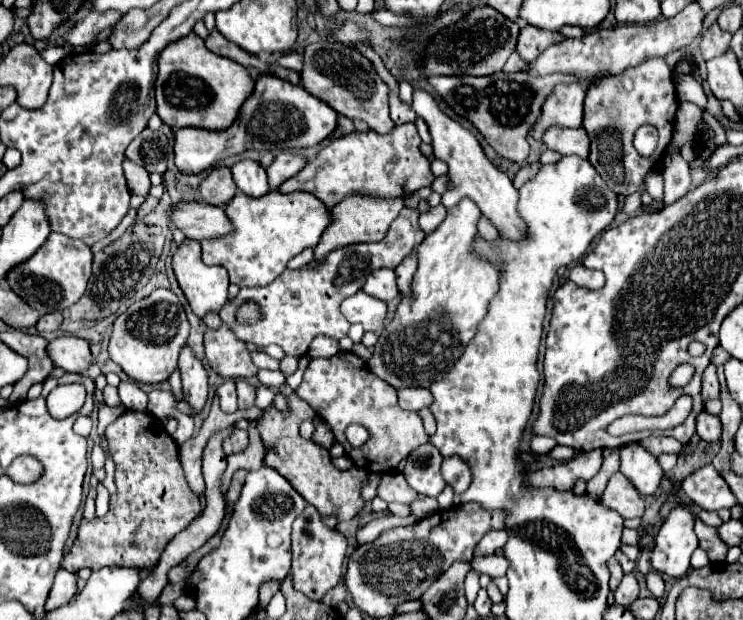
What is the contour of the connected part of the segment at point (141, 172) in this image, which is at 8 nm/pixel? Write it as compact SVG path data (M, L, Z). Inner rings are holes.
M124 162L124 176L126 176L126 184L132 196L147 196L151 187L149 173L143 166L132 164L132 162Z

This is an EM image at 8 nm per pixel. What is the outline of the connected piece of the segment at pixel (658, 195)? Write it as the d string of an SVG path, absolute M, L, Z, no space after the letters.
M652 170L652 172L646 176L644 184L646 184L646 192L656 200L656 204L662 204L662 192L664 192L664 190L662 190L662 186L664 186L662 174L656 172L656 170Z

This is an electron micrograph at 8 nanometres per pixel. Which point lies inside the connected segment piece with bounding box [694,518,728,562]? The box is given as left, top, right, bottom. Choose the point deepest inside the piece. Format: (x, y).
(709, 542)

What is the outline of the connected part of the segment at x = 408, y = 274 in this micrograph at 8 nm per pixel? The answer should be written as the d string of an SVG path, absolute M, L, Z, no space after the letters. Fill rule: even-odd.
M416 250L404 258L404 262L400 262L400 266L396 268L396 276L398 276L398 288L402 292L402 296L408 296L410 294L410 282L412 282L412 276L416 272Z

